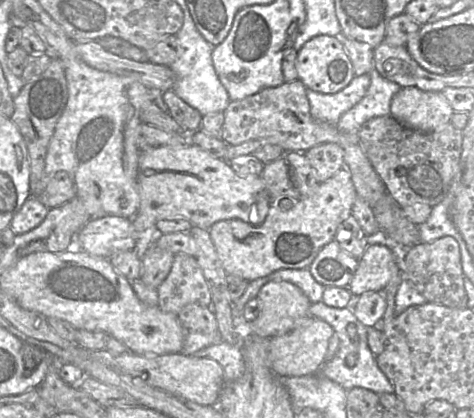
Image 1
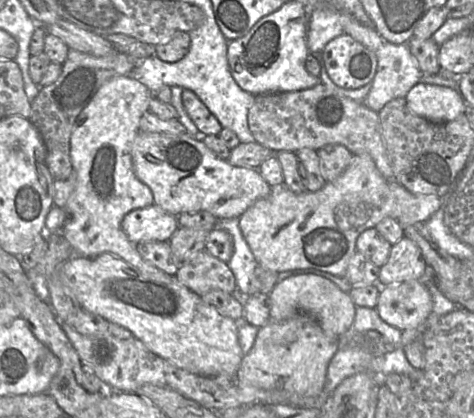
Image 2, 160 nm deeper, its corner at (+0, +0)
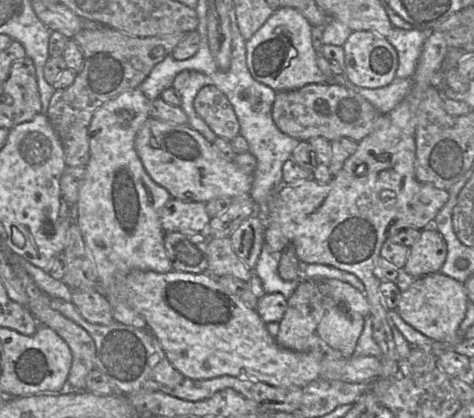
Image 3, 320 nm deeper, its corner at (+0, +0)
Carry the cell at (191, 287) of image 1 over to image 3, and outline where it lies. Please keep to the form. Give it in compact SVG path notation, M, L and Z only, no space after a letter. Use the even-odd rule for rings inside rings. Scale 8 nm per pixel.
M229 236L210 238L207 244L207 250L208 274L215 278L230 275L245 282L250 281L253 271L235 254Z

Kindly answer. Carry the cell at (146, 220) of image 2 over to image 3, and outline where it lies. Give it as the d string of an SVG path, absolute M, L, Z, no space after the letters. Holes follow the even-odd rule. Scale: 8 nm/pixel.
M171 198L161 209L160 221L165 232L205 232L211 218L203 202L185 202Z

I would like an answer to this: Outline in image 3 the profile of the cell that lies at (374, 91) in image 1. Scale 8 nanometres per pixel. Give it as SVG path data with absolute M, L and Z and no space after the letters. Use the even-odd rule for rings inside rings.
M393 27L387 36L398 53L399 64L395 79L412 78L428 32Z

